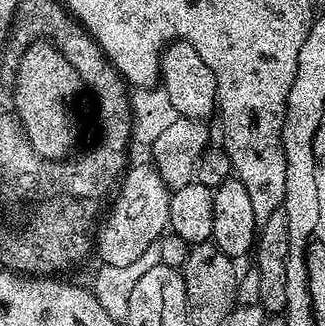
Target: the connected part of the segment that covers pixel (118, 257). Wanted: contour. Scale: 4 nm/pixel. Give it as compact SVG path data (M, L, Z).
M150 163L134 164L126 169L118 185L115 205L114 200L110 205L111 213L109 208L97 228L97 256L99 252L100 261L109 266L129 266L129 262L137 262L137 258L141 258L149 246L156 244L169 228L172 189L167 187L159 171Z

